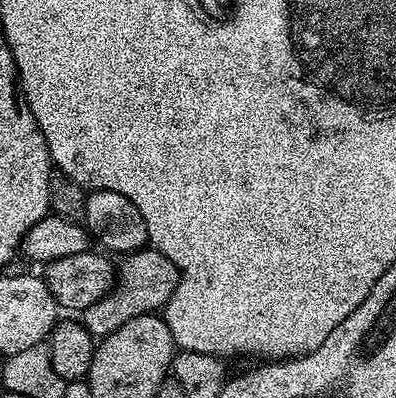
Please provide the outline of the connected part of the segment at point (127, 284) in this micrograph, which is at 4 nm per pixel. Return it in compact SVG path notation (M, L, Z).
M153 246L142 248L139 252L125 253L121 260L122 265L117 265L116 279L110 293L100 298L100 302L92 302L92 306L81 309L80 322L95 338L112 334L112 330L120 330L120 326L132 318L149 316L165 309L176 286L182 281L175 264Z

